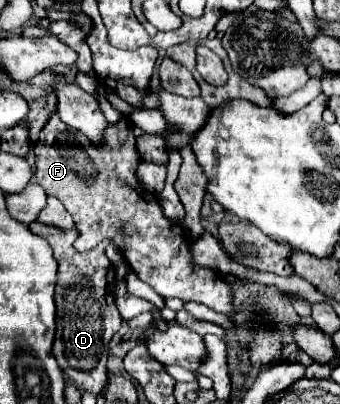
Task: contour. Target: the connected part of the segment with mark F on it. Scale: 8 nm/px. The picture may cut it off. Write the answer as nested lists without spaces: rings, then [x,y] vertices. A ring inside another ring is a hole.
[[[53,113],[51,119],[47,121],[45,129],[41,131],[39,143],[35,145],[35,155],[37,155],[37,173],[35,181],[45,189],[47,195],[57,197],[65,209],[71,213],[75,219],[75,227],[79,231],[79,237],[75,241],[75,249],[79,251],[89,251],[93,249],[99,241],[107,239],[113,245],[119,247],[123,253],[125,261],[129,263],[131,271],[145,281],[149,287],[153,287],[161,297],[179,297],[183,301],[199,301],[207,307],[211,307],[217,313],[231,315],[231,295],[233,289],[227,285],[213,269],[197,269],[191,263],[191,253],[189,253],[189,239],[185,237],[185,231],[179,223],[171,223],[165,215],[163,209],[157,201],[157,197],[141,187],[141,183],[135,177],[135,169],[141,163],[139,151],[135,149],[135,135],[131,131],[131,123],[123,115],[123,119],[117,125],[109,125],[105,129],[105,143],[95,147],[75,129],[67,129],[63,121],[59,121],[59,115]]]

